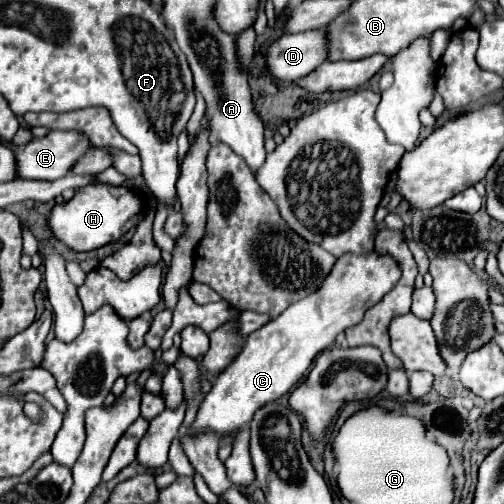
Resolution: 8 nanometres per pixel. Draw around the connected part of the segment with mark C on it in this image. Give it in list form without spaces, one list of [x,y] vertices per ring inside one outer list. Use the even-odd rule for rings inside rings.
[[[376,250],[340,256],[332,272],[324,278],[324,284],[320,284],[312,296],[290,304],[290,308],[286,308],[278,318],[248,336],[242,352],[216,378],[212,390],[206,394],[190,432],[212,428],[220,438],[224,438],[248,424],[260,406],[288,394],[304,376],[316,354],[332,346],[340,332],[356,326],[364,318],[364,312],[376,306],[384,294],[396,286],[400,274],[402,270],[398,262]]]

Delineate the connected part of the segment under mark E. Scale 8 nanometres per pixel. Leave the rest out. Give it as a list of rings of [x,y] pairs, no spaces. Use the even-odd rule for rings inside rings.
[[[50,130],[44,138],[34,138],[24,148],[16,150],[18,160],[18,176],[32,180],[56,180],[66,176],[76,162],[92,148],[90,140],[82,136],[82,132],[66,132],[66,130]]]

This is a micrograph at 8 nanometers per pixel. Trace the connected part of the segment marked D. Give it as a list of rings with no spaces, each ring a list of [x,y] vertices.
[[[326,30],[286,34],[268,50],[268,68],[280,80],[300,80],[328,58]]]

